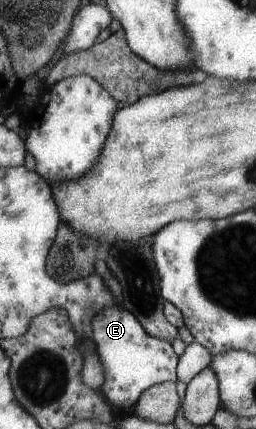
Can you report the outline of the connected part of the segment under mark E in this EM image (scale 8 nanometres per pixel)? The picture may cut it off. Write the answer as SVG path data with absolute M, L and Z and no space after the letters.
M117 306L104 307L91 322L96 354L104 375L104 382L98 391L107 402L111 402L111 406L122 411L131 409L141 394L151 386L165 382L176 383L179 357L171 343L151 337L132 313Z

